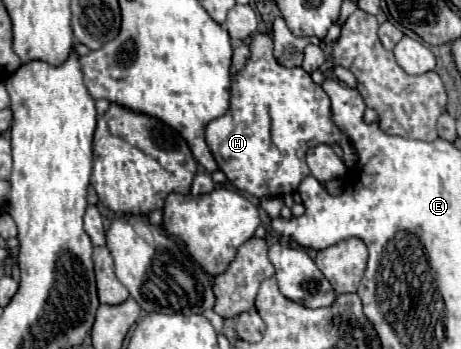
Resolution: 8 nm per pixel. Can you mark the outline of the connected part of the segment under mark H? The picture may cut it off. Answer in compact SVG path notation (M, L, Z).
M254 33L250 37L250 59L238 75L232 79L232 89L230 89L230 113L224 115L216 121L210 121L206 127L206 143L218 163L218 169L224 171L228 181L244 193L250 193L258 199L268 199L268 197L280 197L286 193L294 193L304 177L310 175L310 169L306 165L306 151L326 143L326 145L340 145L344 151L344 161L348 167L356 163L356 151L348 139L348 135L336 127L332 121L332 109L330 109L330 99L324 93L320 85L316 85L310 77L308 71L302 67L282 67L274 53L272 53L272 37L266 33Z

